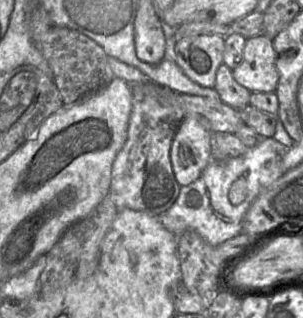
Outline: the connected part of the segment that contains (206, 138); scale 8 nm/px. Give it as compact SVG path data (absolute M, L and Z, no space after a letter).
M194 117L182 120L170 149L172 168L180 186L197 180L212 160L212 135Z

